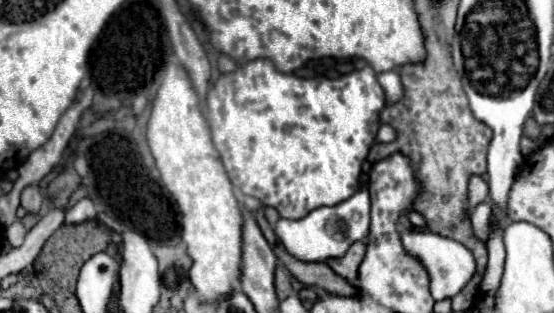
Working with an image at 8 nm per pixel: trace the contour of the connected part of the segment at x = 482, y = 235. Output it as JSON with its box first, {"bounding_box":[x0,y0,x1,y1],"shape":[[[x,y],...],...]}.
{"bounding_box":[471,202,493,242],"shape":[[[487,202],[479,204],[475,210],[473,210],[473,216],[471,216],[471,228],[473,228],[473,236],[481,242],[487,242],[489,234],[491,234],[491,220],[493,220],[493,212],[491,208],[487,208]]]}

